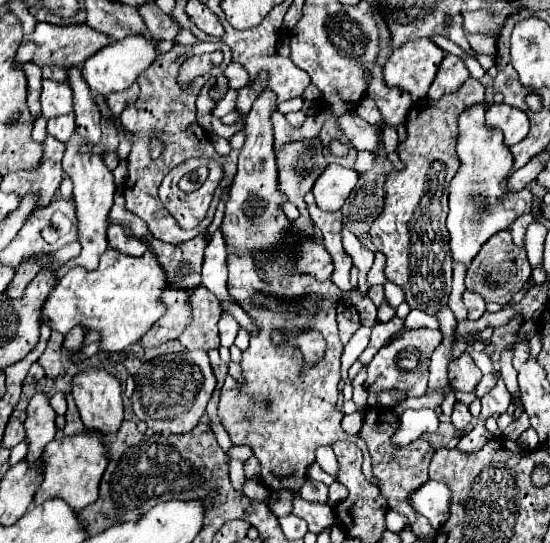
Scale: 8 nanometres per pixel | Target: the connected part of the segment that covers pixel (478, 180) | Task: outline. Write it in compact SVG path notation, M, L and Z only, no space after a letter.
M486 101L466 107L458 117L458 157L460 169L450 183L450 213L446 227L450 233L450 251L454 263L464 263L466 267L478 255L480 247L498 231L510 229L510 225L520 217L532 211L534 195L532 183L522 191L512 191L508 179L514 169L514 157L504 143L500 129L486 127Z

